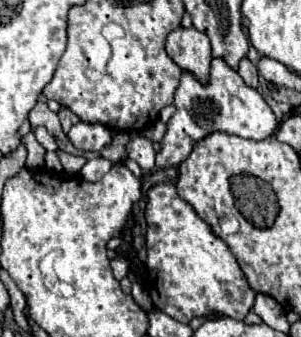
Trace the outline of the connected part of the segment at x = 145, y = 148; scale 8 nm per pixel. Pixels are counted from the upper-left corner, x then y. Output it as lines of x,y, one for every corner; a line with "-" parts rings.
137,136
127,144
127,154
131,160
135,160
141,170
153,170
155,168
155,150
147,136

